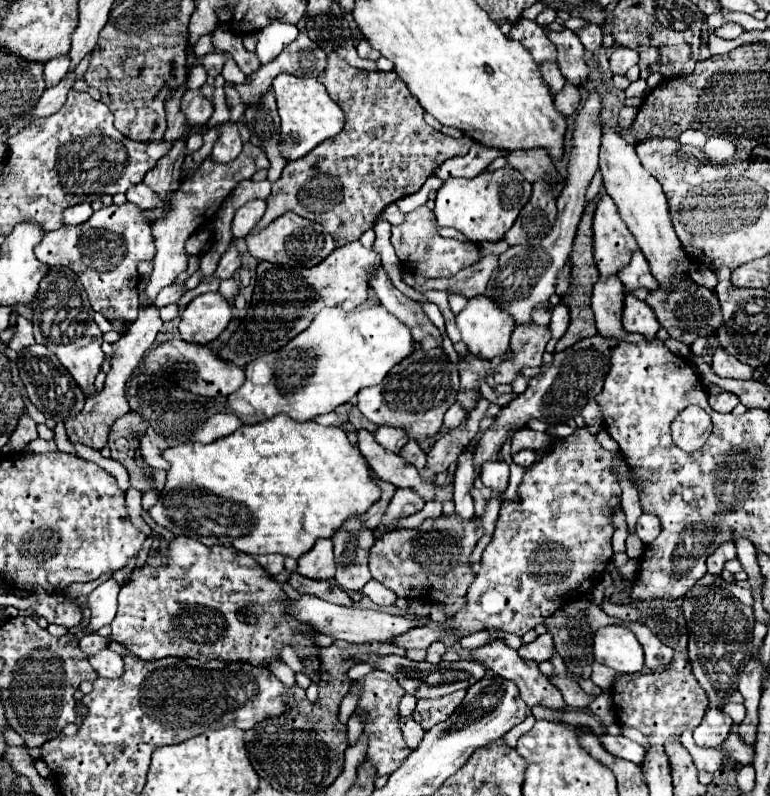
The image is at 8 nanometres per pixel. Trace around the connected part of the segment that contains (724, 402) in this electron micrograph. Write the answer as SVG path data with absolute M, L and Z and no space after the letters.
M720 391L720 393L710 395L710 407L718 413L730 413L738 403L740 403L738 397L730 391Z

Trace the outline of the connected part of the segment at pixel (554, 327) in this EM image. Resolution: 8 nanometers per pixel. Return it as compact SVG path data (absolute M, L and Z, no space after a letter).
M558 303L556 307L554 305L548 305L550 311L552 311L552 321L550 321L550 333L554 339L560 339L560 335L564 335L566 327L568 327L568 309L562 307L562 303Z

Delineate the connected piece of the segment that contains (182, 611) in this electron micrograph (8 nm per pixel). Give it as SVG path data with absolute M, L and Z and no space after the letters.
M176 537L170 543L168 557L158 553L142 569L136 569L130 581L122 585L118 615L110 623L112 639L144 661L162 657L194 657L200 661L252 661L254 665L266 667L272 659L280 659L280 649L286 643L296 647L300 659L308 655L318 657L316 645L302 635L302 631L310 627L288 619L288 615L276 607L276 595L286 593L274 579L258 569L258 563L250 555L236 551L234 547L206 547L200 541Z

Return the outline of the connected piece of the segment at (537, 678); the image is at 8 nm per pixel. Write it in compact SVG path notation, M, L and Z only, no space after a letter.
M490 641L488 645L474 649L472 657L478 659L478 661L482 661L482 663L486 663L486 667L490 667L500 677L514 681L516 687L518 687L518 691L520 691L520 697L528 703L528 707L534 707L534 705L542 705L542 707L550 707L550 709L562 709L564 707L560 691L548 681L546 675L540 673L538 663L520 659L520 655L514 649L510 649L508 645L504 645L502 641Z

